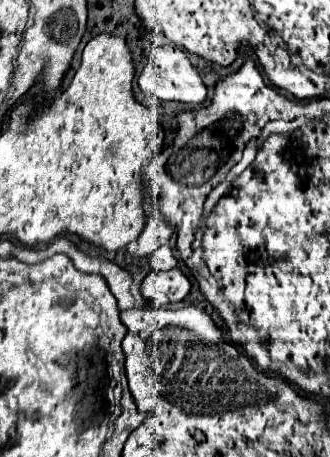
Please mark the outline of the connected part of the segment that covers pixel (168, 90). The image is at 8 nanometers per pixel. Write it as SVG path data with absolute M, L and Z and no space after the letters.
M156 46L150 52L150 60L148 60L144 72L140 74L138 84L146 94L152 94L160 100L174 100L174 102L182 102L182 104L202 104L208 96L208 90L206 90L200 74L196 72L196 68L190 64L186 54L178 46Z

